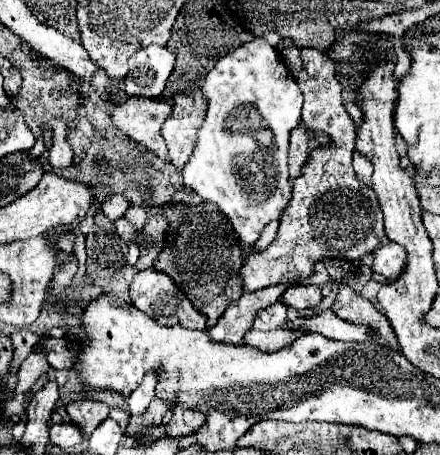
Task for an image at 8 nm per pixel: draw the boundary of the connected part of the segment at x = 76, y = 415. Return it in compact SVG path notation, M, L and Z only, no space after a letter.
M74 400L66 406L66 412L74 424L78 424L84 432L84 438L92 434L92 430L108 418L108 404L98 400Z

